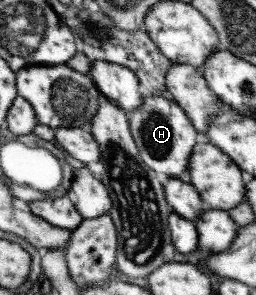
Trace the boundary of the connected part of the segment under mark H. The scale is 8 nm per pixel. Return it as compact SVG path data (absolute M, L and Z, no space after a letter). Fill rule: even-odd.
M155 94L142 97L142 102L127 115L129 115L128 128L142 162L162 178L179 178L184 182L188 182L189 178L186 171L189 154L196 144L196 131L185 112L175 102Z

